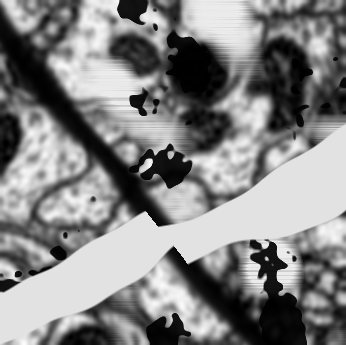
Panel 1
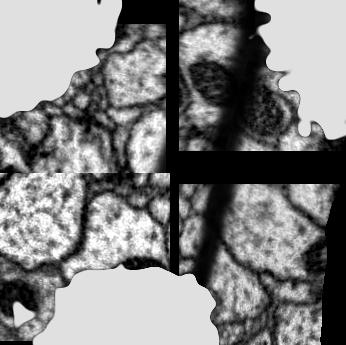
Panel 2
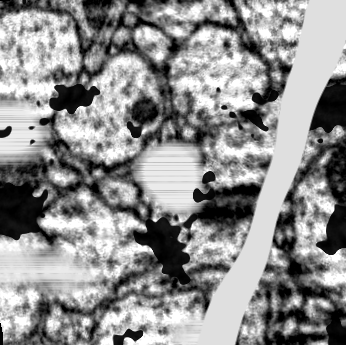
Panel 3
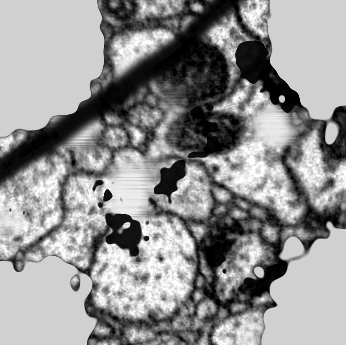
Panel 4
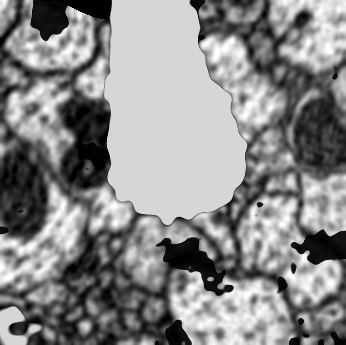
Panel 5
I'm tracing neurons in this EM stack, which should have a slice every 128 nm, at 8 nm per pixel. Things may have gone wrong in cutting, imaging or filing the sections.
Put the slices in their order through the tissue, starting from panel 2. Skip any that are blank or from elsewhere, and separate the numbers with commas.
2, 4, 1, 5, 3

